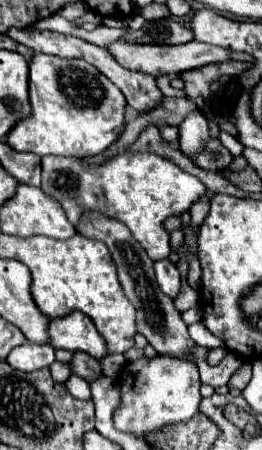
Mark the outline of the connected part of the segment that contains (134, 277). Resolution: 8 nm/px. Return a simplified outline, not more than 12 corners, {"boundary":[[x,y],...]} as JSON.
{"boundary":[[84,214],[80,234],[108,246],[138,332],[190,362],[198,344],[156,286],[154,262],[122,222]]}

